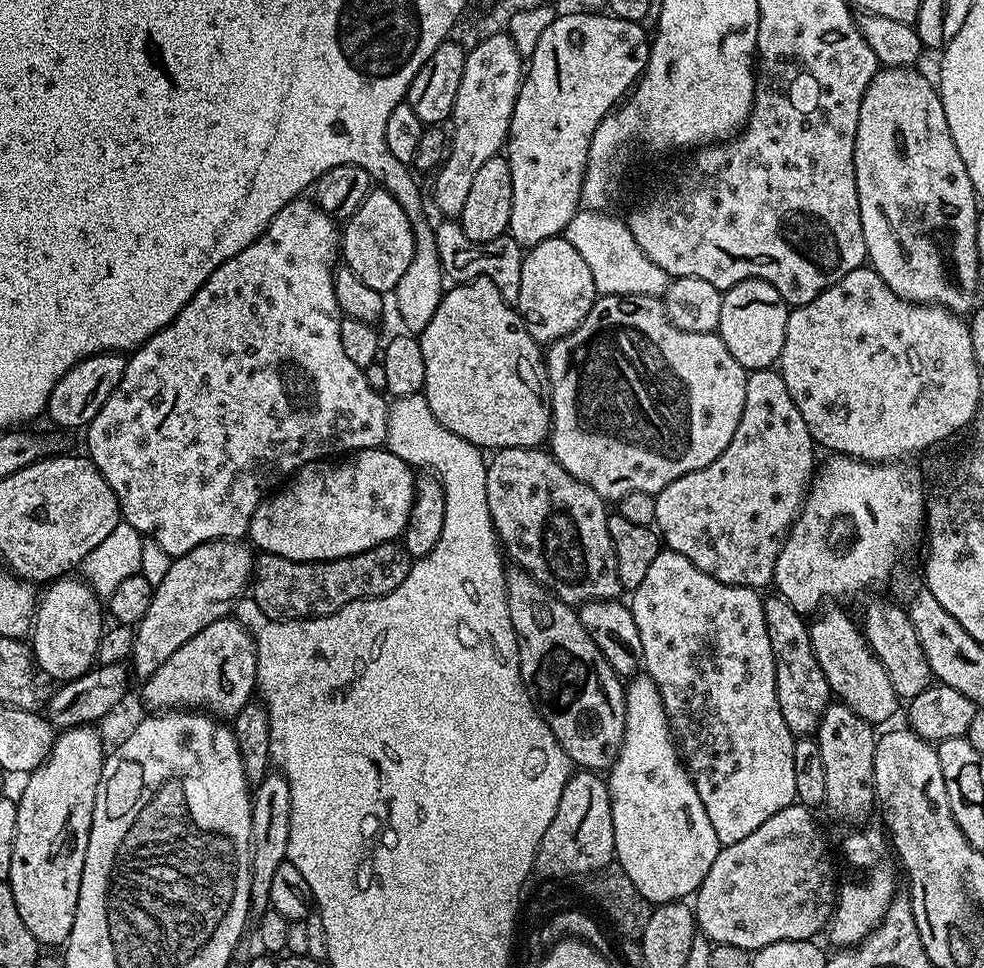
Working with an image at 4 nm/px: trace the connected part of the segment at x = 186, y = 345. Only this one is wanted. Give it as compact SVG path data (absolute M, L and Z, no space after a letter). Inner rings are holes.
M297 198L282 206L282 210L274 214L270 226L258 239L250 242L250 246L246 246L246 250L234 258L222 262L222 266L218 266L218 270L206 278L198 294L186 302L184 309L165 328L158 330L158 334L154 334L127 357L128 365L122 374L122 382L118 382L110 398L106 398L102 410L98 410L98 414L94 414L88 423L87 455L96 463L102 478L110 482L110 490L114 490L118 498L123 523L134 526L134 530L138 530L141 536L162 546L168 556L182 556L214 540L239 541L247 537L250 518L269 491L268 484L279 485L280 476L291 477L296 469L303 468L305 464L361 452L364 448L379 448L387 441L389 401L367 384L364 369L354 366L354 362L342 354L342 313L332 281L342 252L342 232L338 224L336 228L336 224L337 221L324 213L311 199Z

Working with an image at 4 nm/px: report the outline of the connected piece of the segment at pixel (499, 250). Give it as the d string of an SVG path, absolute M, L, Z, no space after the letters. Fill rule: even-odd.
M444 218L435 225L436 241L438 242L438 258L445 277L452 282L485 279L494 282L498 294L510 305L518 302L518 286L522 282L522 262L524 252L522 245L511 236L505 234L490 242L474 242L466 238L459 223L452 218Z

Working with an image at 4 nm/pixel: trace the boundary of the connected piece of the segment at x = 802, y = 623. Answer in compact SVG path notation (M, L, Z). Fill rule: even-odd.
M765 595L763 601L766 634L770 634L770 646L776 659L778 710L782 710L782 718L786 718L786 726L793 737L799 738L815 733L833 694L826 682L826 674L822 674L822 666L818 666L818 658L814 658L814 648L810 646L809 621L780 595L771 595Z

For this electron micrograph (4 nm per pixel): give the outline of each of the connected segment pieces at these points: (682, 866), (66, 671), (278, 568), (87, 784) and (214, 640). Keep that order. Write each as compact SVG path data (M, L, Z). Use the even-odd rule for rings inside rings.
M637 674L627 681L624 690L624 737L618 758L607 773L608 793L612 803L612 821L614 822L614 846L616 847L615 859L618 866L634 882L638 894L646 898L649 904L670 904L683 901L691 897L700 888L700 884L710 874L710 866L714 866L714 858L718 858L722 847L718 834L714 834L714 826L710 826L710 818L706 815L706 808L702 806L702 800L698 798L698 792L692 782L692 776L689 775L687 767L678 751L677 741L672 735L672 728L668 724L668 715L662 706L662 698L658 694L658 686L647 674Z
M76 578L51 581L39 593L32 621L32 657L54 682L73 680L89 672L97 663L98 642L106 631L106 612L102 607L101 597L83 579L72 579Z
M403 543L379 544L362 554L337 560L291 560L260 552L252 561L250 596L272 620L313 620L329 616L355 600L385 596L406 578L410 557Z
M92 726L65 728L57 735L50 754L43 764L27 777L24 789L18 795L18 830L12 845L14 862L10 866L7 884L11 886L18 914L26 922L26 930L34 934L36 943L41 946L57 944L63 946L68 942L68 935L74 926L74 914L78 910L78 894L82 882L82 870L86 858L86 846L90 838L90 826L94 814L94 802L102 778L106 759L106 747L100 741L97 729Z
M234 618L211 622L178 647L142 686L140 696L148 710L199 710L217 718L235 718L257 691L252 636Z

